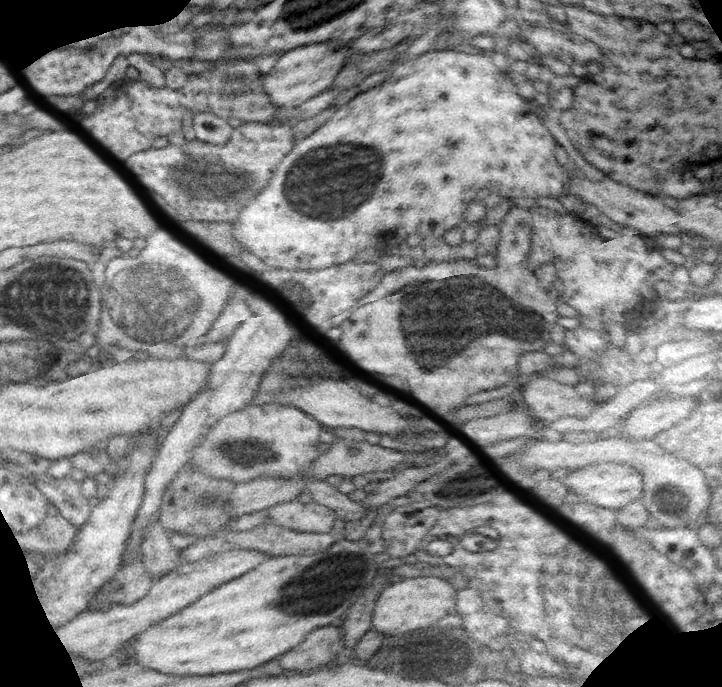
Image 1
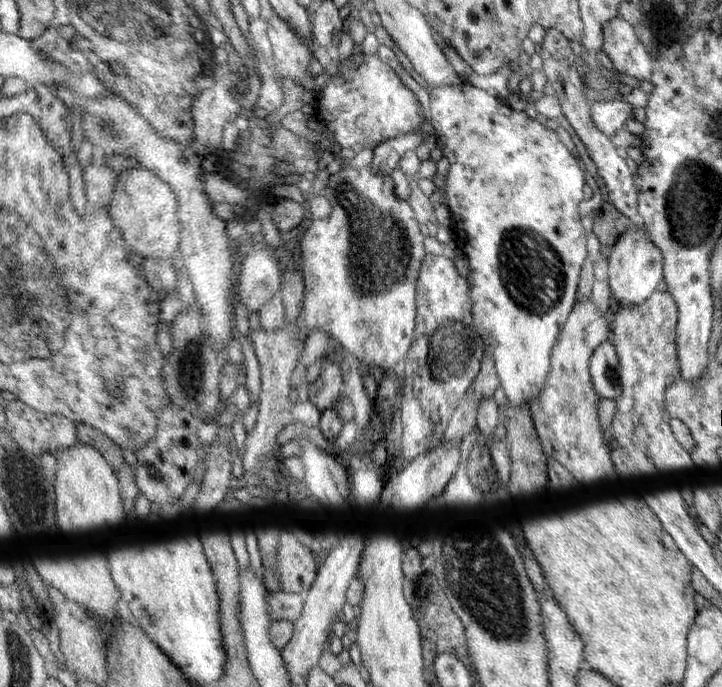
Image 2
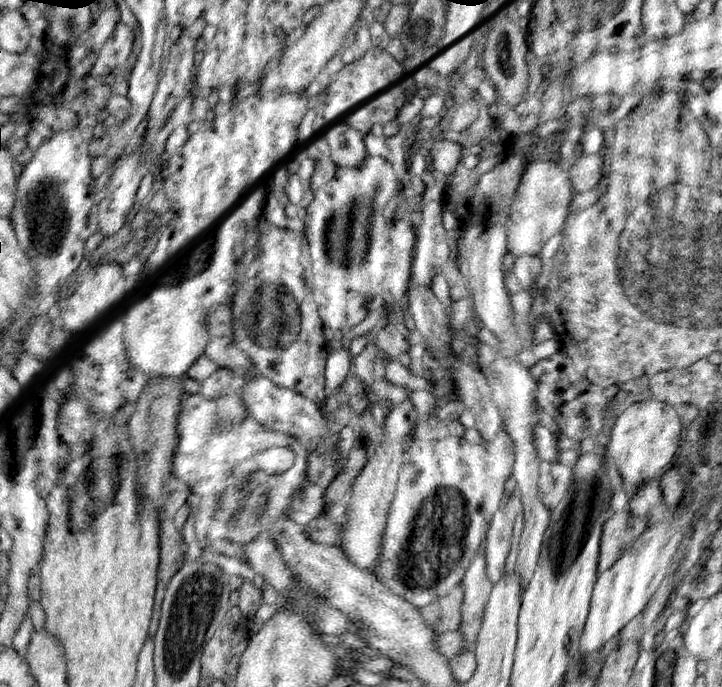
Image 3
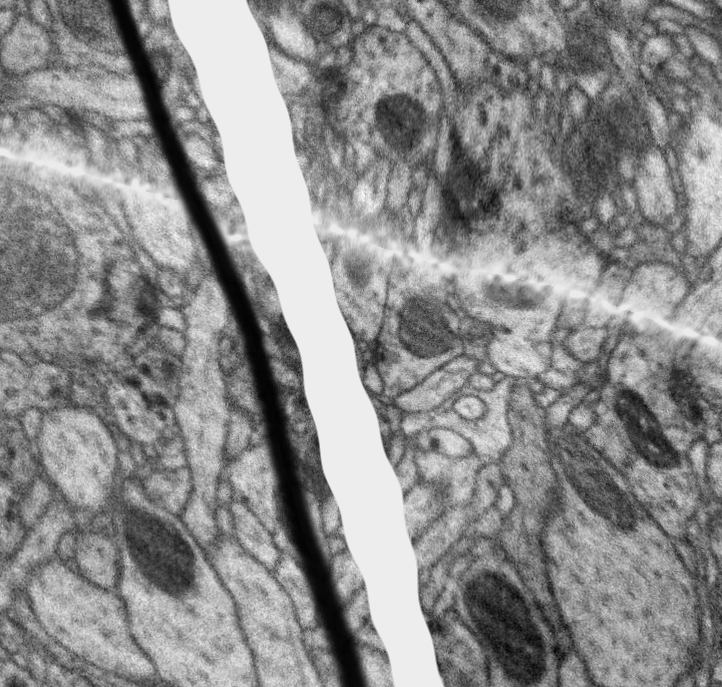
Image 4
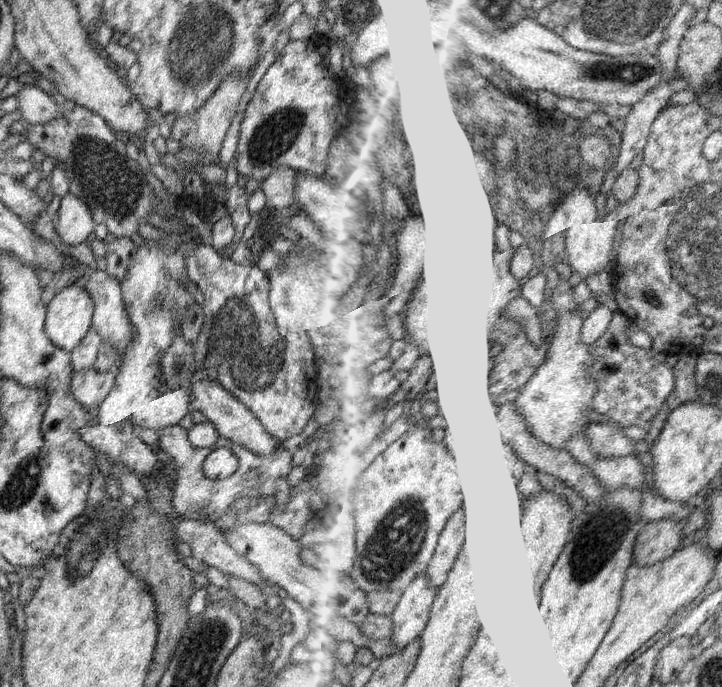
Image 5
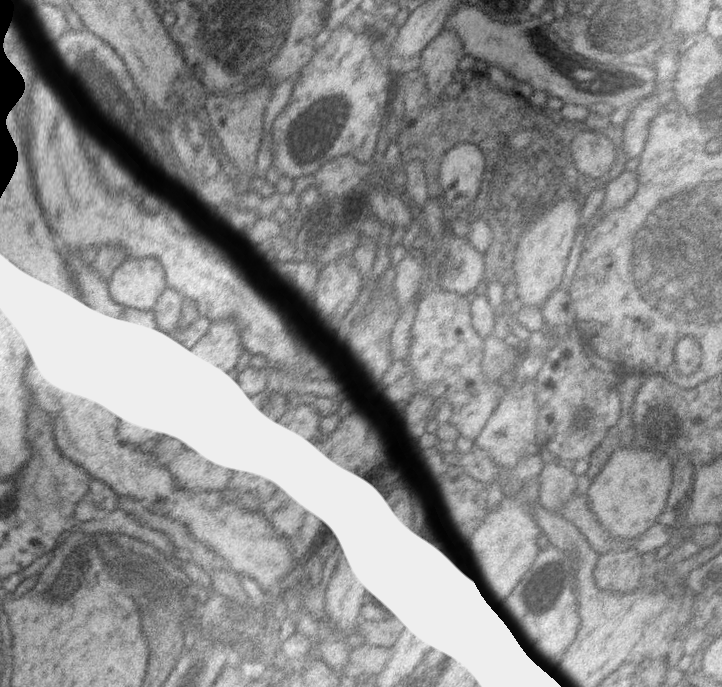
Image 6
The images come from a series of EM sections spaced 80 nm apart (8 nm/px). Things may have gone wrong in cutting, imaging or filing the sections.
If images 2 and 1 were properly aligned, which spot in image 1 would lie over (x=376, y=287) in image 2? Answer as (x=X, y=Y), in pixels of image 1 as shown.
(x=410, y=334)

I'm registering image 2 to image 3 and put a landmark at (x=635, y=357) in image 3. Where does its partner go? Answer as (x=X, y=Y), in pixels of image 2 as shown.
(x=86, y=401)

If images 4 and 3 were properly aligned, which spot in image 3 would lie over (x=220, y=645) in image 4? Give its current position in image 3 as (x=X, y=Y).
(x=528, y=657)

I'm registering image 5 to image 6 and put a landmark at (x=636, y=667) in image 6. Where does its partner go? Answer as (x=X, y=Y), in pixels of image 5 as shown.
(x=660, y=648)

